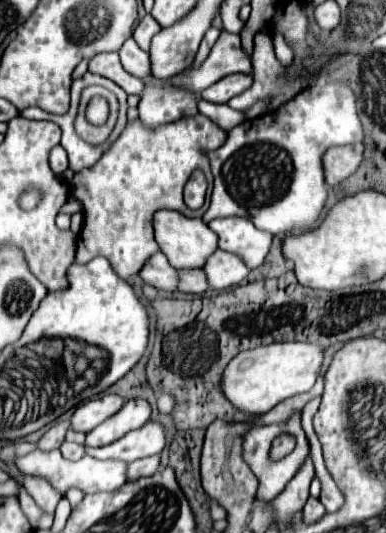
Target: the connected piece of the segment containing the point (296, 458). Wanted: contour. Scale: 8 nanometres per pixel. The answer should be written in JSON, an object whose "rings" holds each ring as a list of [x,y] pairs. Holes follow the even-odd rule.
{"rings":[[[297,414],[291,416],[285,424],[255,426],[255,428],[245,436],[245,442],[243,442],[243,458],[245,458],[245,462],[253,468],[253,474],[255,474],[257,480],[259,480],[257,500],[273,500],[279,492],[283,492],[285,484],[295,476],[295,472],[299,470],[299,466],[301,466],[301,462],[305,460],[307,452],[309,452],[309,442],[307,442],[307,438],[305,438],[305,432],[303,432],[303,428],[301,428],[301,420],[299,420]],[[281,434],[291,434],[291,436],[295,436],[297,444],[295,444],[295,448],[293,448],[291,454],[283,456],[281,460],[273,460],[273,458],[269,456],[271,444],[273,444],[273,440],[275,440],[277,436],[281,436]]]}

